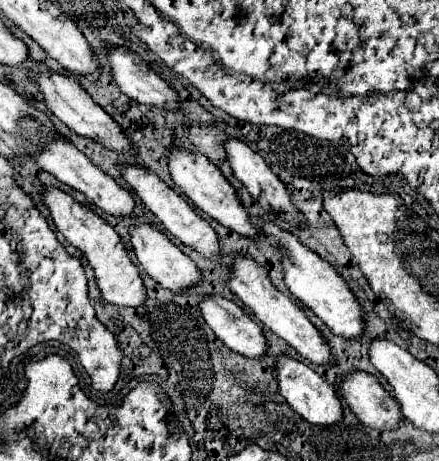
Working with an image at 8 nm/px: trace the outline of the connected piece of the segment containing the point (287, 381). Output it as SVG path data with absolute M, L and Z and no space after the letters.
M281 356L277 360L275 374L279 378L279 390L285 396L285 400L289 402L289 406L301 418L305 418L309 424L335 426L335 424L339 424L343 420L343 408L341 408L341 400L339 400L335 388L323 376L319 376L315 370L311 370L303 362L297 362L297 360L289 358L289 356Z

